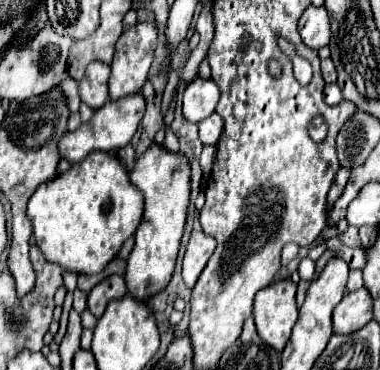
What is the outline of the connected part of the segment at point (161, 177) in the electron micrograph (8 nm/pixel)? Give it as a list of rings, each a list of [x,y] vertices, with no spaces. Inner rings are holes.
[[[151,145],[135,163],[131,171],[131,183],[145,195],[145,213],[141,225],[135,231],[135,247],[127,259],[127,291],[131,297],[139,301],[147,301],[149,297],[161,293],[175,271],[177,251],[187,219],[189,205],[189,161],[183,155],[171,153],[161,145]]]

